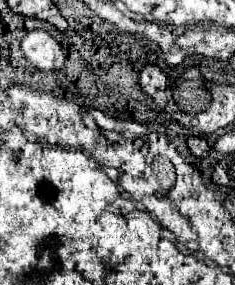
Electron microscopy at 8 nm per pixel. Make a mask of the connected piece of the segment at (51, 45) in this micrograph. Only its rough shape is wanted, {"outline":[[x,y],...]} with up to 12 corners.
{"outline":[[44,30],[22,38],[30,64],[59,70],[66,58],[62,46]]}

